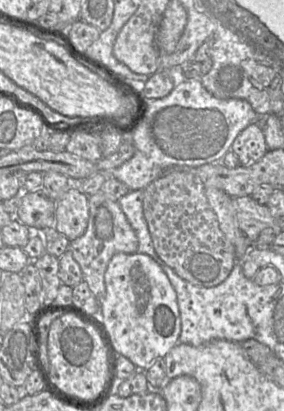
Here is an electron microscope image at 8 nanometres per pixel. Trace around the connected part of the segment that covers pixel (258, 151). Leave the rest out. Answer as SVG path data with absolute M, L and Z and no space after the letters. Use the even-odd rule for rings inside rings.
M257 123L247 126L233 141L231 146L240 165L250 165L260 160L268 151L265 136Z

